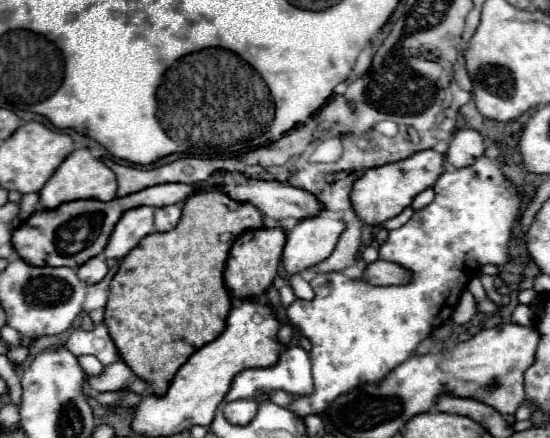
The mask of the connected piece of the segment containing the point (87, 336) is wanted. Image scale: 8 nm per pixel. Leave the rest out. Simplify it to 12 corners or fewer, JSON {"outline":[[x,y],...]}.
{"outline":[[105,325],[75,329],[65,349],[91,353],[103,365],[119,361]]}

